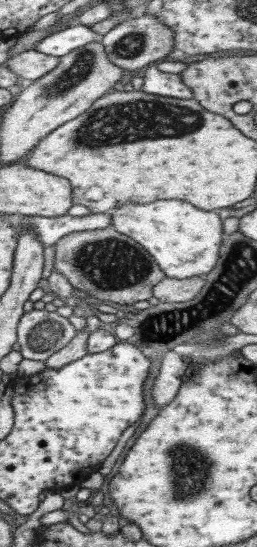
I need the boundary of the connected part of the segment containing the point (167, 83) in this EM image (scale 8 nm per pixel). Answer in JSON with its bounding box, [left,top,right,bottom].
[142,61,194,100]

